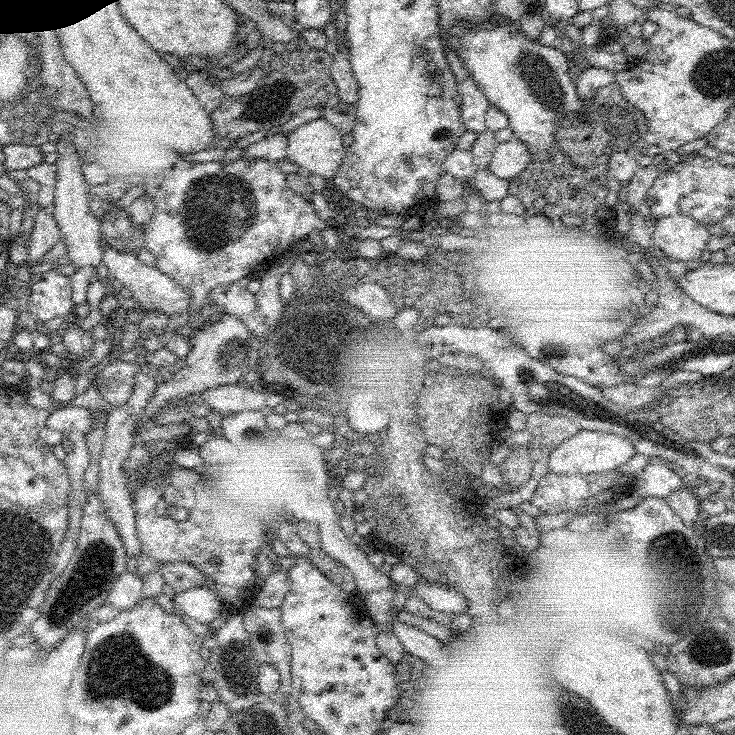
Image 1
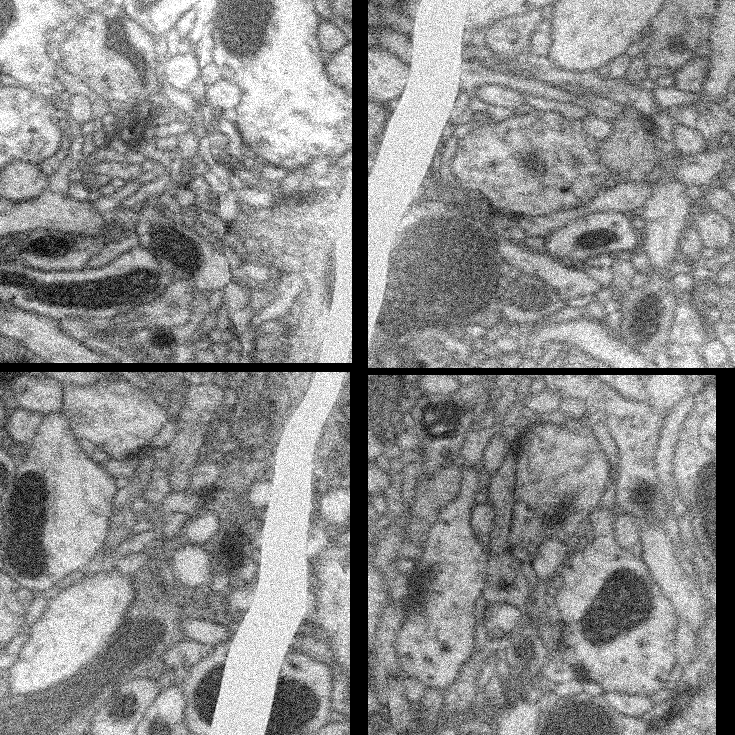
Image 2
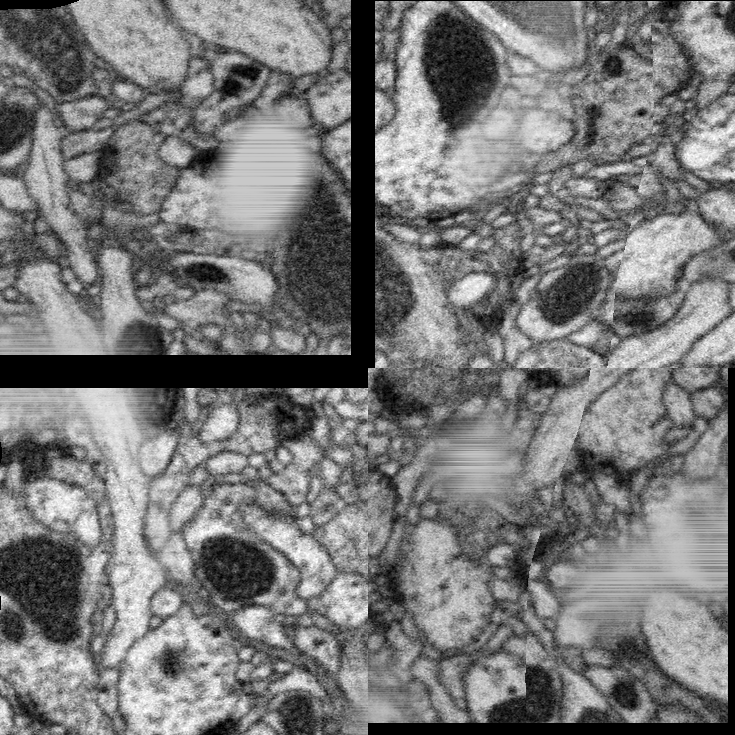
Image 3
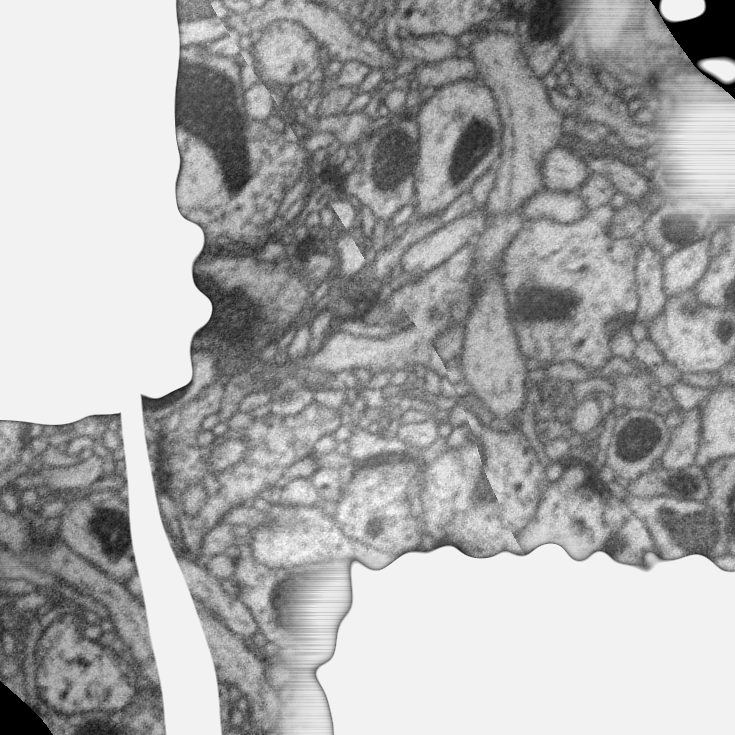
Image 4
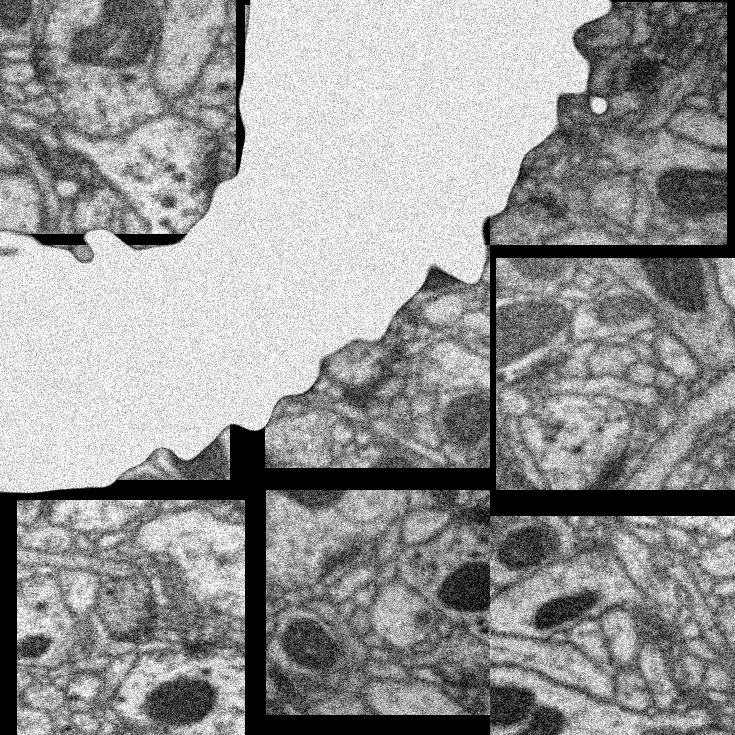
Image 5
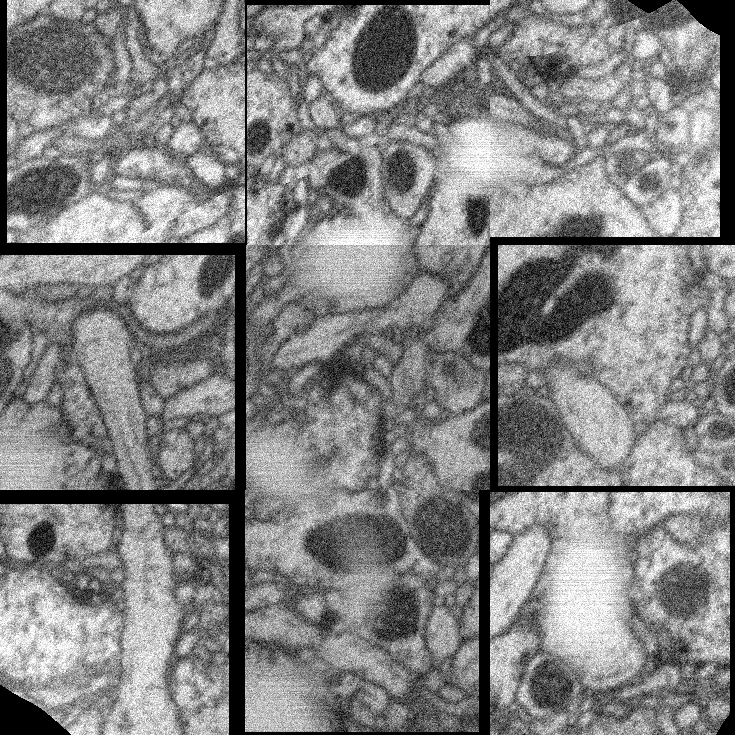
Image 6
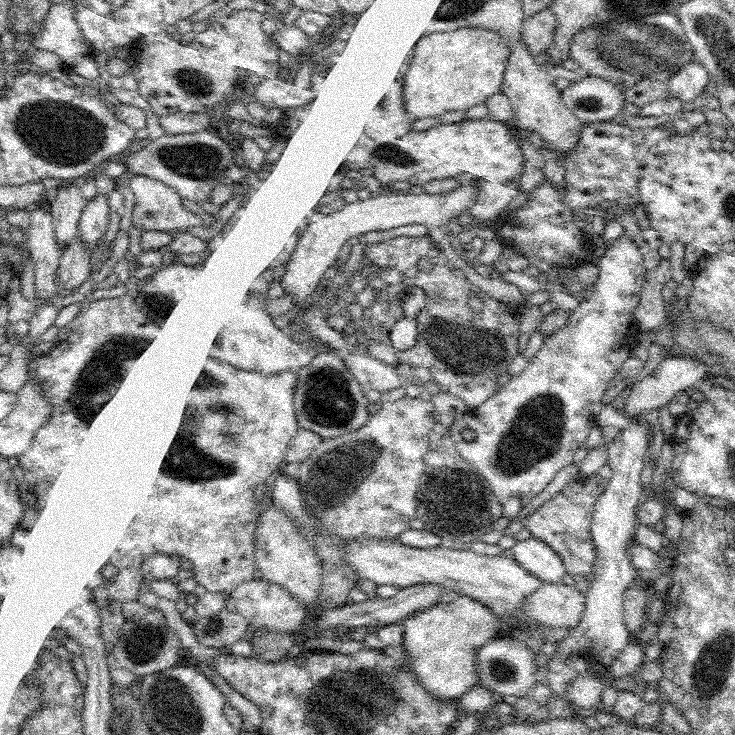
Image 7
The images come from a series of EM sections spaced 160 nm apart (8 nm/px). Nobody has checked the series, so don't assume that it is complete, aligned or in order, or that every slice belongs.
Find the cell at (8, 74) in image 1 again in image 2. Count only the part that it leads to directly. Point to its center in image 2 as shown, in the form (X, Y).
(724, 61)

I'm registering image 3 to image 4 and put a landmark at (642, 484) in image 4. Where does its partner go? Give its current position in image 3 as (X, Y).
(585, 658)

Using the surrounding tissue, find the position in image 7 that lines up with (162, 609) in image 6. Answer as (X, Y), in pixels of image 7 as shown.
(680, 324)

